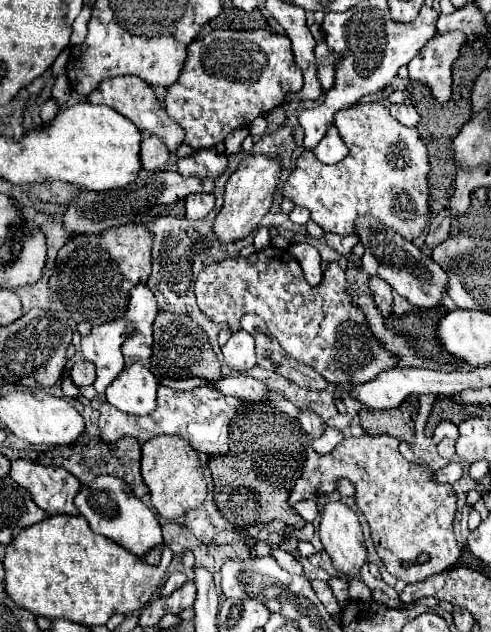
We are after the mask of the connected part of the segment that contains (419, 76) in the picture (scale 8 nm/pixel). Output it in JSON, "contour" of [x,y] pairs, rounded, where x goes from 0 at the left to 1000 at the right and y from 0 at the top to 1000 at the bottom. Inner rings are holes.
{"contour":[[[904,52],[872,65],[831,100],[835,125],[872,134],[892,160],[912,160],[921,147],[921,100],[941,68],[949,68],[945,52]]]}

